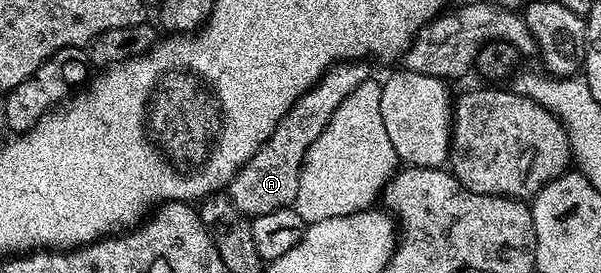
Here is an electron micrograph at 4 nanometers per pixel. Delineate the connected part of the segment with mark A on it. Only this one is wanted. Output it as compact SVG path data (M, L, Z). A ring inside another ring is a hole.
M338 61L313 85L289 110L287 115L275 127L275 131L259 151L240 171L233 176L227 186L227 196L233 200L235 207L246 218L267 215L267 211L290 208L299 191L299 175L301 164L305 161L305 153L315 143L321 132L327 127L335 107L359 87L359 83L370 80L368 64L361 61Z

